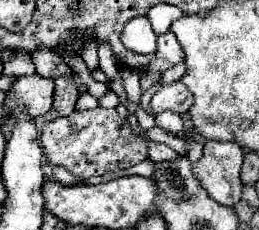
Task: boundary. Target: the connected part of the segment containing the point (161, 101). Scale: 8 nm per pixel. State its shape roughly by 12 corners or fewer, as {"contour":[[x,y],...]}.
{"contour":[[183,82],[163,86],[151,100],[155,114],[183,114],[193,96]]}

